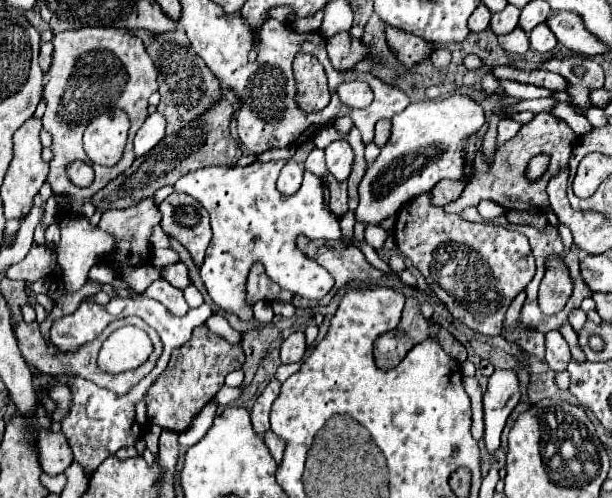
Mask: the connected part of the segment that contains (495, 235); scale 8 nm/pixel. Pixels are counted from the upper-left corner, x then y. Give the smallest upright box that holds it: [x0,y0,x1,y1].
[393,193,535,337]

